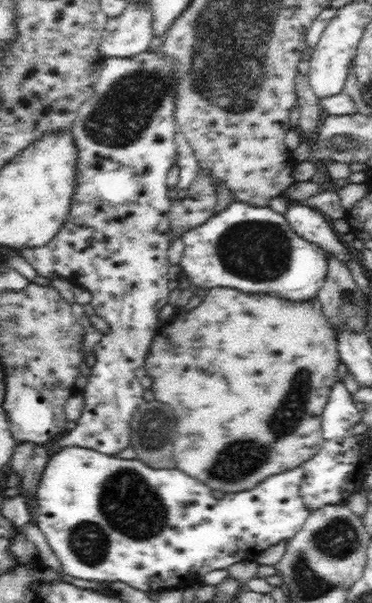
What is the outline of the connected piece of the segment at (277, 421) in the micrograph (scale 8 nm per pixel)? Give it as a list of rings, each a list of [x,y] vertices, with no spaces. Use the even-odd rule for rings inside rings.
[[[212,288],[208,290],[202,302],[189,311],[184,307],[176,308],[174,318],[159,327],[145,360],[147,375],[152,378],[151,391],[155,400],[172,406],[176,414],[176,438],[174,438],[174,460],[176,466],[188,476],[208,484],[212,490],[224,492],[244,492],[262,483],[269,476],[298,468],[316,456],[323,444],[321,414],[327,403],[331,388],[338,381],[337,368],[341,363],[337,342],[328,317],[323,313],[323,306],[316,298],[306,302],[296,302],[287,298],[278,298],[273,294],[250,294],[235,288]]]

